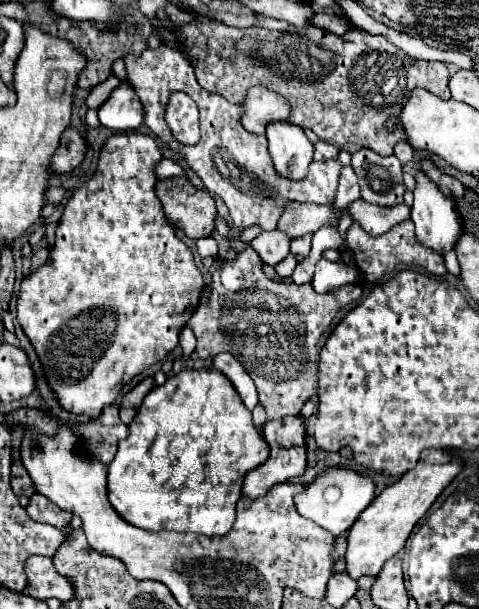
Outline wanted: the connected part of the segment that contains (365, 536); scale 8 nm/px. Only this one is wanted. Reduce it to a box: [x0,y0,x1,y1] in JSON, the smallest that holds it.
[346,449,460,579]

